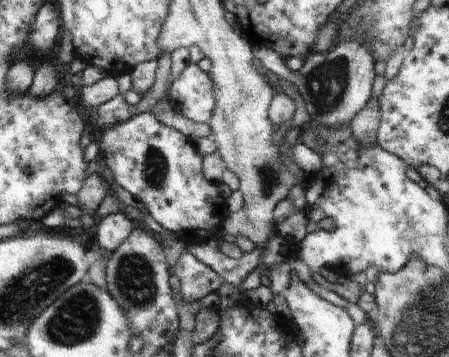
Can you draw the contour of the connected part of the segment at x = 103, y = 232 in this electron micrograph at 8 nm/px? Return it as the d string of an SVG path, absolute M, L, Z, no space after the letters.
M110 214L97 224L96 241L102 250L110 254L116 250L133 230L133 224L129 218L122 214Z

